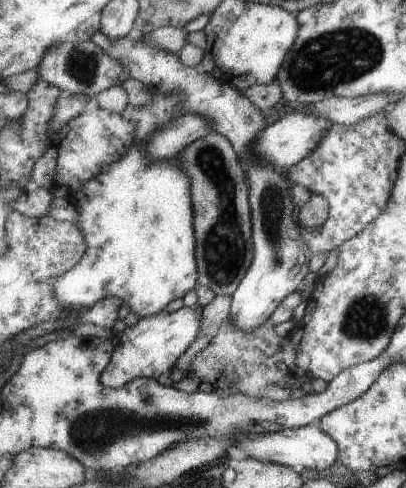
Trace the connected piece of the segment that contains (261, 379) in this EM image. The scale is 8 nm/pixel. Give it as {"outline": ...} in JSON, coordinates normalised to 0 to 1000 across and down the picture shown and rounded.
{"outline":[[[562,648],[522,703],[483,727],[468,760],[493,785],[512,783],[539,811],[562,814],[586,803],[695,824],[759,809],[734,773],[734,727],[707,672],[660,656],[623,680],[599,680],[579,668],[574,650]]]}

